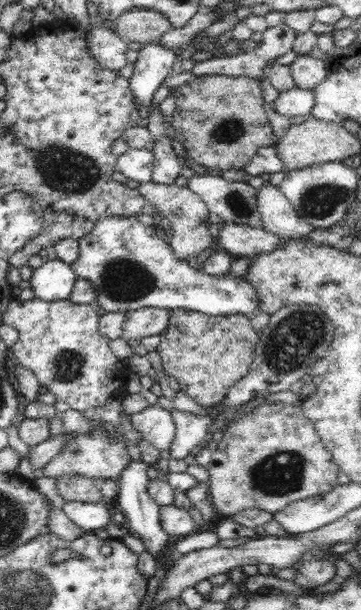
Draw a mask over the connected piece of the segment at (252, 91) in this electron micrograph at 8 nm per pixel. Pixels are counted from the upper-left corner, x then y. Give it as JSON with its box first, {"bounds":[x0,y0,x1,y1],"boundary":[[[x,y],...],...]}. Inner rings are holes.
{"bounds":[172,73,278,171],"boundary":[[[219,73],[196,77],[194,81],[179,86],[174,93],[177,108],[173,112],[172,128],[177,139],[185,146],[187,157],[203,167],[219,168],[221,171],[234,169],[243,171],[244,167],[257,155],[263,146],[275,146],[278,138],[273,133],[269,117],[263,105],[265,94],[263,83],[258,77],[223,76]]]}

